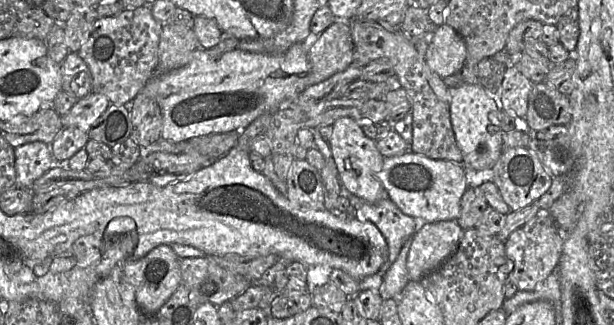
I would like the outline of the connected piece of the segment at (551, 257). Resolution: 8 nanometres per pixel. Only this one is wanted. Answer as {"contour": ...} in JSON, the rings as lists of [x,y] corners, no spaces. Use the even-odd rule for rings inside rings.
{"contour":[[[539,210],[526,224],[512,232],[505,242],[505,253],[513,262],[513,270],[508,279],[516,285],[518,290],[536,289],[557,268],[564,239],[565,234],[555,223],[550,211]]]}

